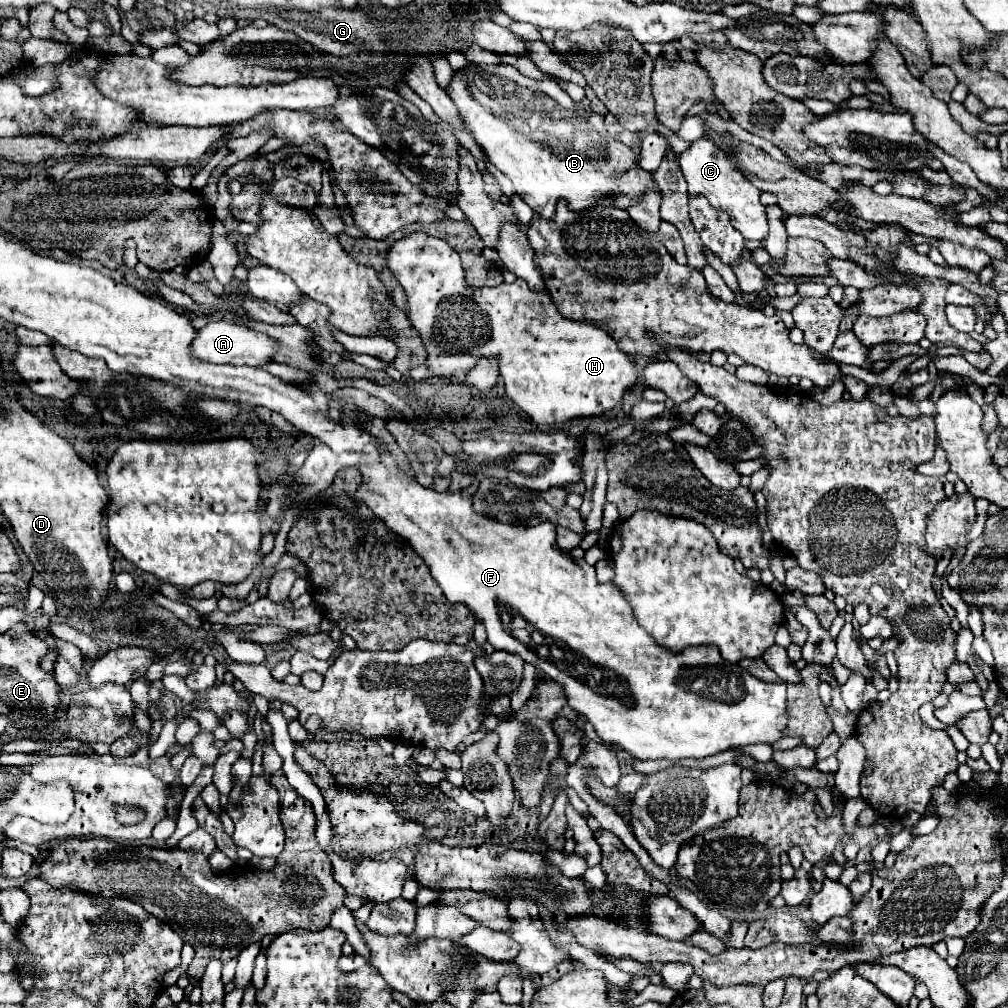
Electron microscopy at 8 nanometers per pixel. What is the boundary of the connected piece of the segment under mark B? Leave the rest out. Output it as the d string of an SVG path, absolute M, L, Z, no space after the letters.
M468 63L464 69L452 73L446 95L454 101L464 125L482 147L486 159L498 171L502 171L512 181L520 197L546 219L554 215L554 205L560 199L564 199L572 211L582 211L598 203L612 205L606 195L618 193L614 177L636 163L632 149L608 135L602 115L590 115L584 109L572 107L572 99L560 89L556 81L528 79L512 65Z

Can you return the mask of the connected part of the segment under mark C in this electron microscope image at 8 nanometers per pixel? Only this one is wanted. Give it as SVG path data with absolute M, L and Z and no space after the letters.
M696 139L692 145L676 153L676 161L680 165L680 171L684 175L684 181L688 185L688 195L704 195L714 209L722 209L724 213L730 215L730 223L734 229L738 229L746 239L764 239L768 235L768 221L766 221L766 207L760 203L760 189L750 185L744 175L740 173L738 165L726 157L710 139Z

